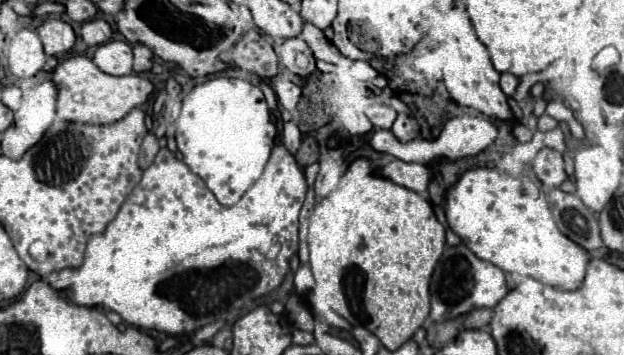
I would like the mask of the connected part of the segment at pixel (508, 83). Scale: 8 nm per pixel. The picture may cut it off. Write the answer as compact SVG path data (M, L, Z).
M502 74L502 78L500 78L500 88L502 88L502 92L504 92L506 96L512 96L514 90L516 90L516 86L518 86L518 78L516 78L516 76L512 76L512 74Z

